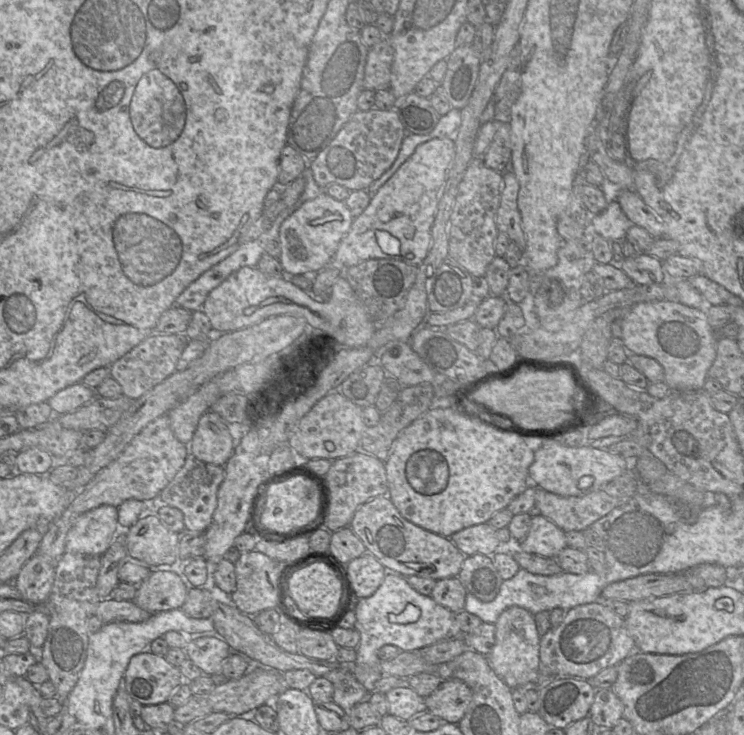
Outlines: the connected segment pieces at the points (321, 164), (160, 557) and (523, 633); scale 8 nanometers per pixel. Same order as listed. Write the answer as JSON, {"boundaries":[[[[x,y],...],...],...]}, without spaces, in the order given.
{"boundaries":[[[[396,109],[358,110],[329,145],[308,162],[308,166],[312,170],[314,180],[322,189],[331,184],[339,184],[349,191],[367,190],[392,166],[404,136],[405,129]]],[[[156,513],[138,519],[129,529],[121,529],[127,531],[127,550],[130,558],[145,562],[149,565],[166,565],[175,563],[178,560],[179,539],[180,534],[167,529],[160,521]]],[[[512,606],[504,610],[495,625],[495,643],[485,655],[494,673],[512,690],[536,686],[540,662],[540,639],[534,615],[528,610]]]]}

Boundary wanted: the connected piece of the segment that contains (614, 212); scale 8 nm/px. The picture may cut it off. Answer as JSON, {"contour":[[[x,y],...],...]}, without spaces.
{"contour":[[[617,201],[609,202],[602,212],[593,215],[591,224],[595,233],[609,241],[626,238],[628,229],[634,225]]]}

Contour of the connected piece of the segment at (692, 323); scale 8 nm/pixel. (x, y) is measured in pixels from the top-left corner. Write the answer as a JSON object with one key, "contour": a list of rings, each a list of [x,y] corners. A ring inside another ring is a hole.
{"contour":[[[669,300],[647,301],[628,308],[622,320],[622,340],[629,353],[658,361],[671,390],[701,390],[717,354],[717,342],[706,310]]]}

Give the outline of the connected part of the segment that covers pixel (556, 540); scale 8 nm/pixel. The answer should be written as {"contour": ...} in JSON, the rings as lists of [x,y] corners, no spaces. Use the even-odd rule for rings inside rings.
{"contour":[[[534,513],[530,530],[520,541],[520,549],[526,553],[556,558],[566,547],[565,532],[544,516]]]}

